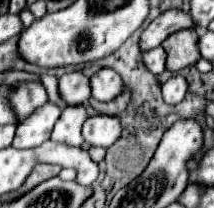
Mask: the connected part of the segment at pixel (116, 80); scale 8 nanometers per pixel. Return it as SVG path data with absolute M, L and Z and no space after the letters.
M103 67L95 75L91 75L89 83L91 83L91 95L97 101L111 101L123 89L123 81L121 81L119 73L115 73L113 69L107 69L107 67Z

